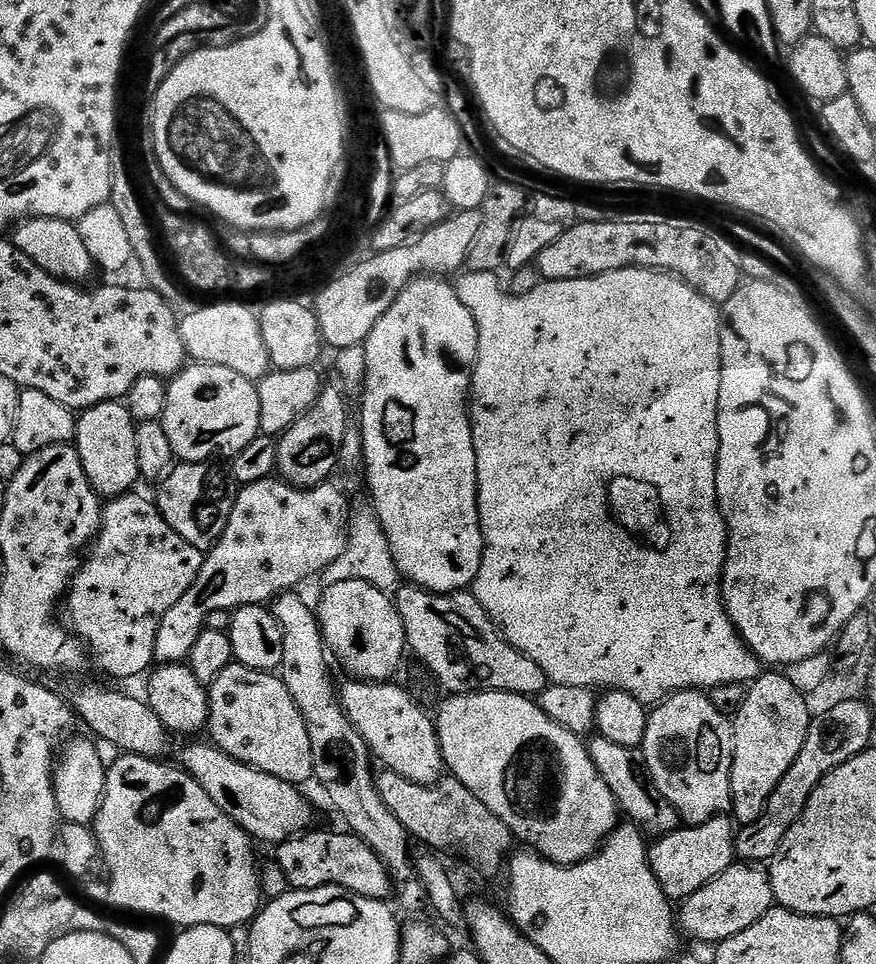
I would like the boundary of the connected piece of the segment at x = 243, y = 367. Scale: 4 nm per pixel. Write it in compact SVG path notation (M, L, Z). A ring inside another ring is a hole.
M208 304L179 321L184 351L197 364L226 366L242 378L259 382L268 375L268 351L262 342L260 317L244 304Z

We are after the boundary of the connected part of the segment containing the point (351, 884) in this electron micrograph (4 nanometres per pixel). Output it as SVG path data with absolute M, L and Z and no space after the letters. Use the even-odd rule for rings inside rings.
M309 830L275 845L275 867L280 868L293 889L314 890L336 884L354 894L362 894L362 898L387 901L391 892L393 895L392 875L386 870L382 860L374 854L374 850L370 850L370 846L362 842L362 838L352 835L347 830L316 831Z

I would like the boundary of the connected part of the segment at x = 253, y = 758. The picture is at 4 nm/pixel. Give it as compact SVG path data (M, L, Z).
M232 663L208 688L208 726L212 732L211 743L229 756L251 768L262 770L274 778L282 778L297 786L304 786L313 779L314 758L310 754L310 734L306 734L306 722L290 698L290 690L280 680L279 675L259 672L244 664Z

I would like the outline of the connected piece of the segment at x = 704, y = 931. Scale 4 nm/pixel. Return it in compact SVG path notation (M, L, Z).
M734 862L722 870L718 878L706 882L702 890L683 900L678 908L678 924L685 937L693 936L704 944L715 946L754 926L754 922L758 922L758 918L762 918L773 906L769 869L756 862Z

